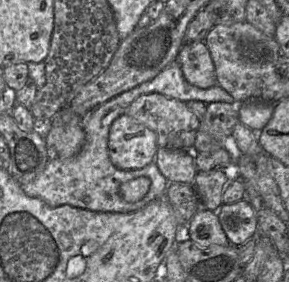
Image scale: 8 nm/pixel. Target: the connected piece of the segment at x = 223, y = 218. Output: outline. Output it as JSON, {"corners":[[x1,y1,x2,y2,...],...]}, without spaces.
{"corners":[[248,199,222,204,217,214,230,244,240,246,258,236,257,212]]}

